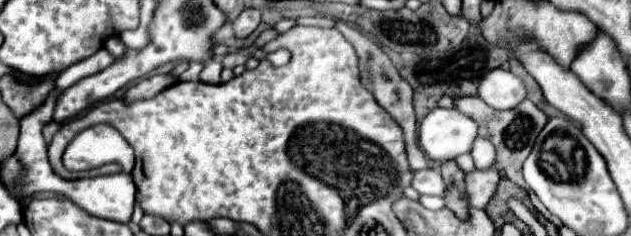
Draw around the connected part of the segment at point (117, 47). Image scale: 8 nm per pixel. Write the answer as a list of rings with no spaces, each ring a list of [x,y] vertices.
[[[115,37],[115,39],[109,39],[107,43],[105,43],[105,49],[115,57],[115,59],[121,59],[123,55],[125,55],[125,51],[127,51],[127,47],[123,45],[123,41],[119,39],[119,37]]]

